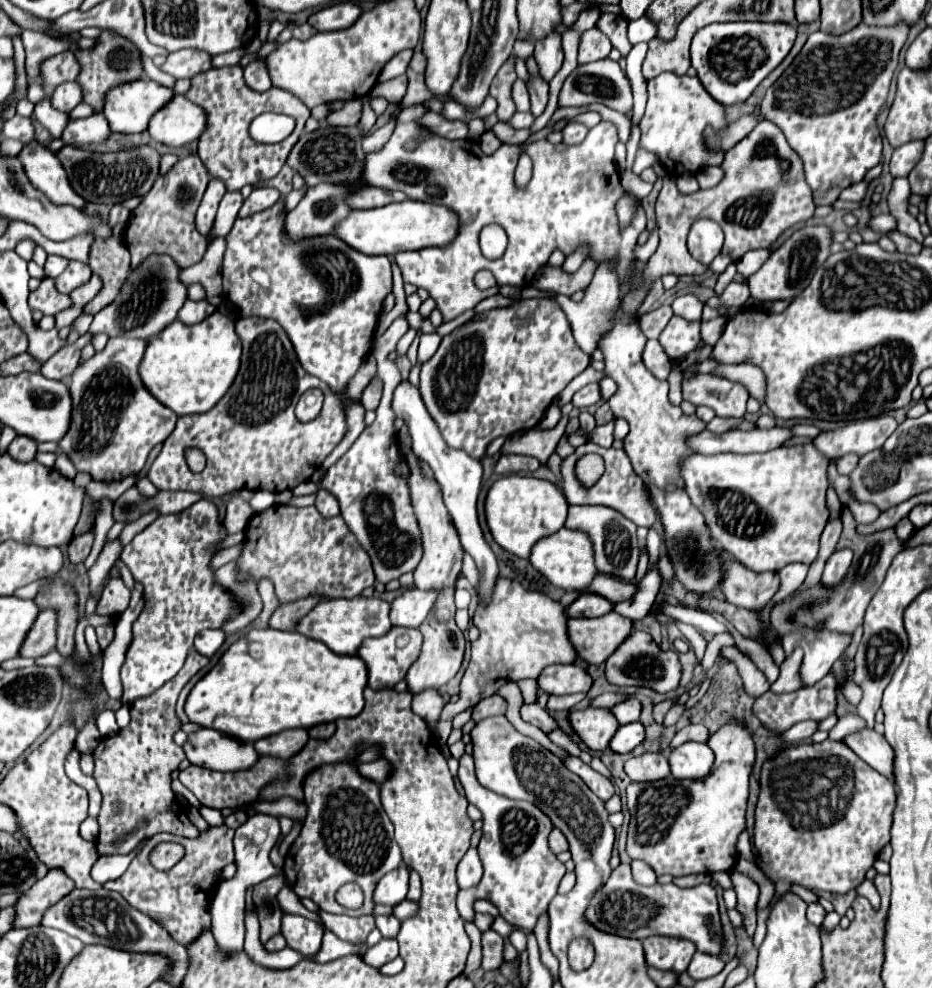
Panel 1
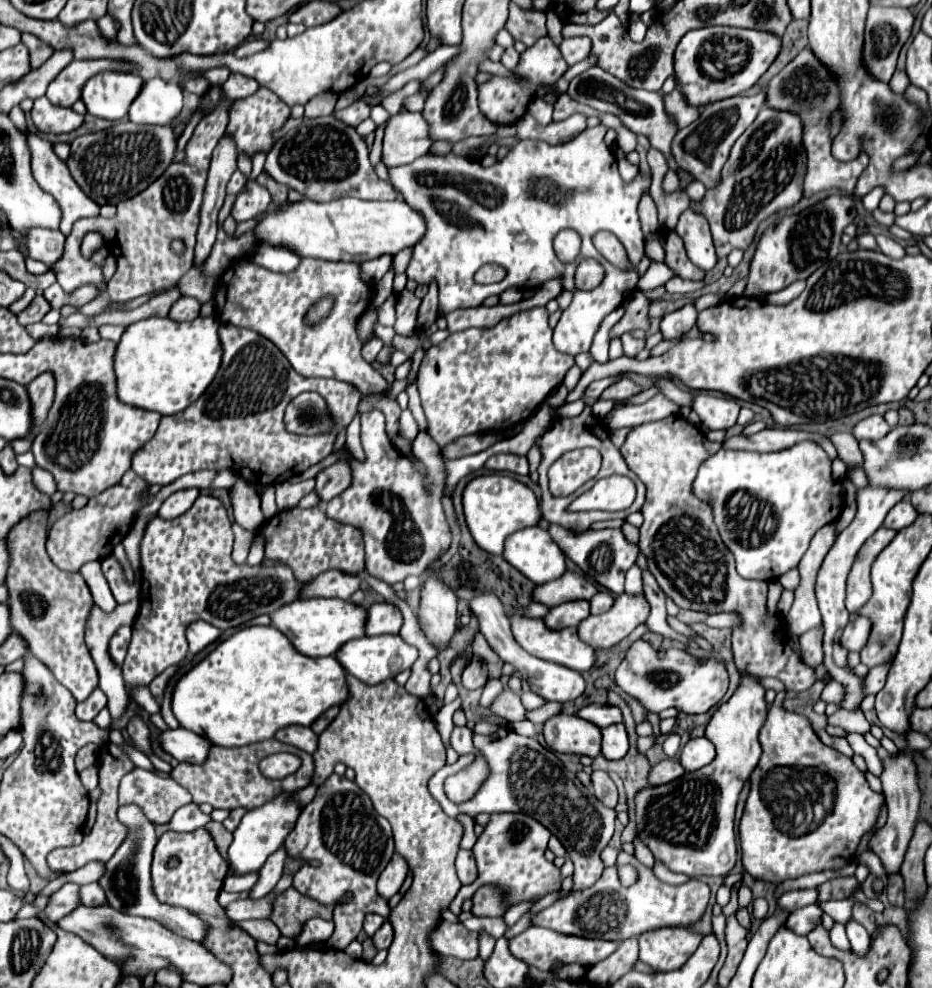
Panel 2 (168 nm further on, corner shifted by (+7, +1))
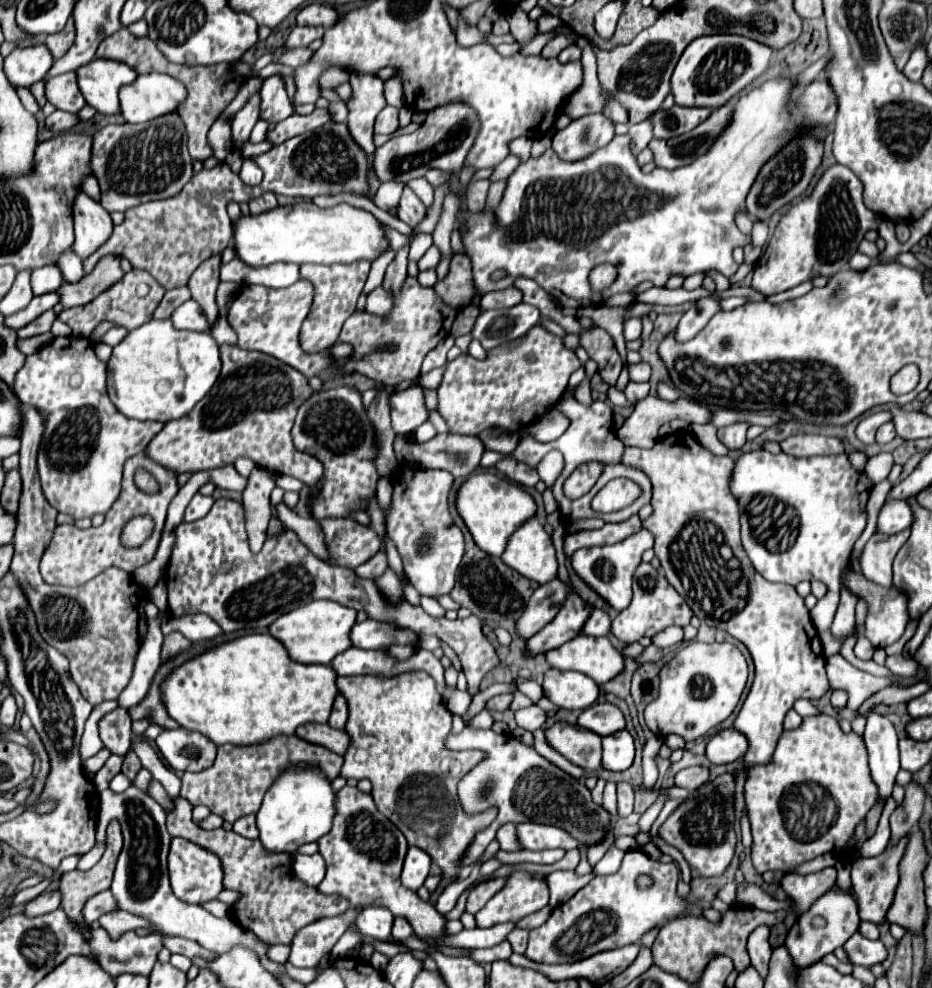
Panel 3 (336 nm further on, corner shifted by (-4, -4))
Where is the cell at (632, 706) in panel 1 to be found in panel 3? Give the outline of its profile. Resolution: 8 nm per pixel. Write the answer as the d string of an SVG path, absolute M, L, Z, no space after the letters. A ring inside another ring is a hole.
M603 702L603 704L593 704L593 706L585 708L579 714L577 724L585 730L597 732L599 736L609 736L609 734L625 728L625 718L617 706Z

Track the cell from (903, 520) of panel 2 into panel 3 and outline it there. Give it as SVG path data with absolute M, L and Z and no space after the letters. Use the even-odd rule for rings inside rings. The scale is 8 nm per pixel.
M885 502L879 510L877 518L877 532L879 534L897 534L903 532L913 524L913 512L909 510L907 502Z

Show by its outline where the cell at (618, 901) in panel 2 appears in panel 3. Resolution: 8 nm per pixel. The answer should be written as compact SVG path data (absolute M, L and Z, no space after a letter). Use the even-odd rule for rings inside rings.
M629 850L625 852L623 864L615 874L593 878L569 902L557 906L551 918L543 926L529 932L529 946L525 950L525 956L533 962L549 962L549 964L577 962L581 958L589 958L603 950L613 950L613 948L621 948L627 944L635 944L641 940L641 936L647 930L651 930L657 924L665 924L667 920L677 918L685 910L685 900L677 896L677 880L679 880L679 868L673 862L661 864L657 860L651 860L643 850ZM641 874L651 876L653 884L649 888L637 886L637 876Z

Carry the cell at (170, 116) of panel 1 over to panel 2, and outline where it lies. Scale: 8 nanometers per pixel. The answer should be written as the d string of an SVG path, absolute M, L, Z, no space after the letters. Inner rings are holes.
M150 79L130 107L128 119L142 125L172 125L182 111L182 89L176 81Z

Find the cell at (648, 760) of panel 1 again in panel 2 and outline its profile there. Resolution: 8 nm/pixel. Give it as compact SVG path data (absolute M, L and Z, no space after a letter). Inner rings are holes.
M662 759L658 765L654 765L648 773L648 783L650 785L664 785L668 781L674 781L684 773L682 765L674 759Z

